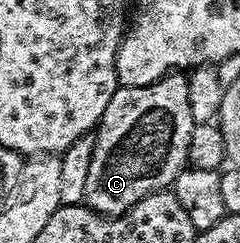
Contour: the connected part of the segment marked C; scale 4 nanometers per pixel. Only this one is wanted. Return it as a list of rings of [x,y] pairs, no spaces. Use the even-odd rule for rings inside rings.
[[[181,72],[164,75],[148,86],[119,86],[110,99],[95,131],[94,157],[90,157],[90,173],[86,176],[84,203],[100,215],[121,215],[150,193],[171,188],[188,161],[190,135],[195,123],[188,103],[188,78]]]

